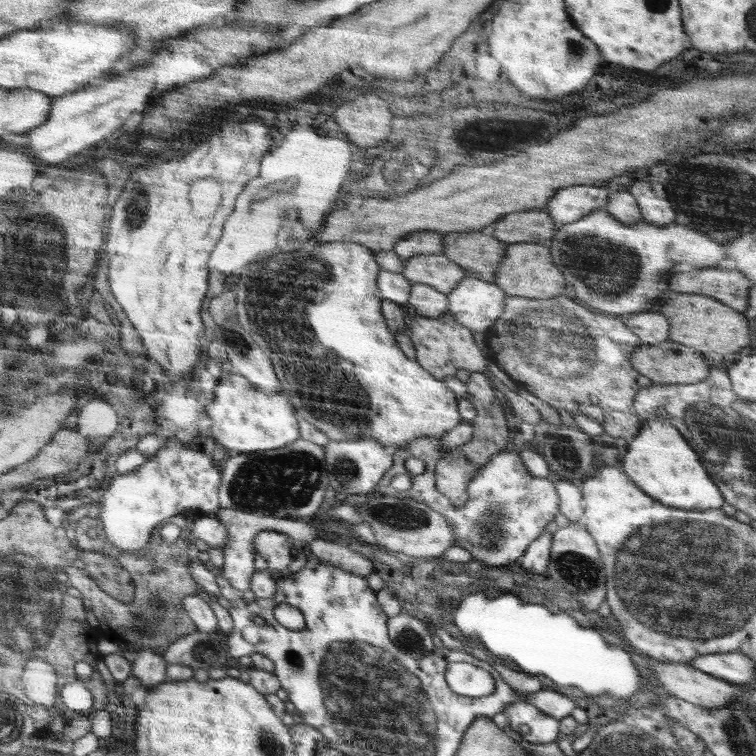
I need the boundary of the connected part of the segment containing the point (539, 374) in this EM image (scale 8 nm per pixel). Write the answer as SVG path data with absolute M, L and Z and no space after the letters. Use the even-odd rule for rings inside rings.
M507 295L504 312L485 332L489 360L500 364L518 389L528 390L558 412L583 413L594 421L603 422L607 413L635 414L633 401L636 394L654 383L632 367L630 354L643 344L619 316L589 312L565 295L554 298L526 298Z

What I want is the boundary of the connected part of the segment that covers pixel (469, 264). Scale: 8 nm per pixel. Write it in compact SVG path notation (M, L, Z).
M488 230L444 233L444 236L442 252L460 265L466 276L494 283L494 274L506 254L508 243L497 240Z

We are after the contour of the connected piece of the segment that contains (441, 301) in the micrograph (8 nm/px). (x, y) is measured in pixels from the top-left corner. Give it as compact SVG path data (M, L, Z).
M413 283L408 303L422 317L438 317L448 311L448 295L427 284Z

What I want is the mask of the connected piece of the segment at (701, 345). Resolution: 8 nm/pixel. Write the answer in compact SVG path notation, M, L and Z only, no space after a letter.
M682 293L666 297L666 303L661 307L659 312L670 321L669 340L693 347L699 353L718 352L718 354L722 354L725 357L730 357L732 353L750 349L749 345L752 344L750 340L750 320L746 318L746 315L730 308L728 305L722 303L722 301L702 295L702 293Z

